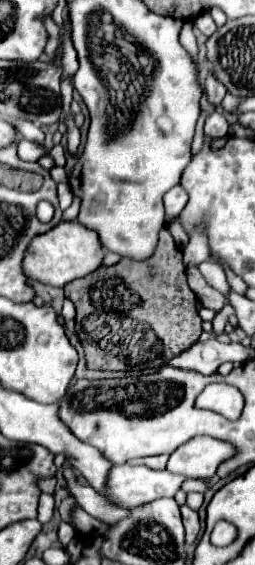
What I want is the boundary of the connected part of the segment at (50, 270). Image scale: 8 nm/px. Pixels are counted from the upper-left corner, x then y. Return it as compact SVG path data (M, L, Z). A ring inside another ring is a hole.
M60 222L56 228L52 228L46 234L40 234L32 240L26 258L24 258L24 270L26 276L32 280L38 280L42 284L50 286L66 286L72 280L84 278L86 274L92 274L102 266L106 250L102 244L98 244L98 234L94 230L82 226L80 222Z

